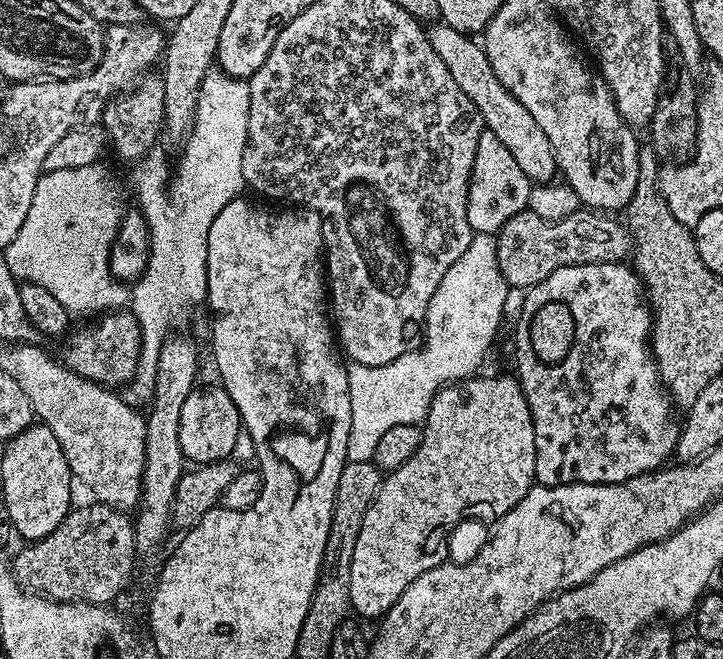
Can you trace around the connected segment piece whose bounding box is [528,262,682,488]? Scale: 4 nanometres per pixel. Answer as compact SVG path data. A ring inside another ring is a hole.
M621 262L618 264L575 264L574 266L566 266L565 268L559 268L558 270L554 270L554 274L550 274L550 278L546 279L546 286L560 286L560 288L564 288L564 292L572 292L572 296L570 298L574 298L574 296L584 296L584 306L586 306L586 302L598 302L598 310L600 310L600 318L602 318L602 334L604 334L604 338L602 338L602 346L604 346L604 350L600 350L600 344L598 344L598 350L596 352L592 352L592 362L586 362L586 378L588 378L588 384L584 384L584 394L578 394L578 396L574 396L572 400L570 398L566 398L566 400L528 400L528 405L530 406L530 412L532 417L534 418L534 446L536 447L536 484L544 484L548 488L553 488L554 486L562 486L563 484L621 484L622 482L626 482L630 478L634 478L635 476L641 476L643 472L654 472L657 471L665 465L669 463L670 457L675 453L676 444L680 441L680 433L682 431L681 425L678 423L676 425L676 420L672 417L672 412L674 413L674 405L666 391L666 385L660 381L660 370L656 367L655 360L652 359L652 350L650 347L650 337L652 334L652 313L646 303L645 293L642 291L642 285L640 283L639 276L636 275L635 271L627 263Z

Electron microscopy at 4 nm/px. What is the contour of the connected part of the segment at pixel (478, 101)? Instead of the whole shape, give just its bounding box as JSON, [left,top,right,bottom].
[427,22,554,185]

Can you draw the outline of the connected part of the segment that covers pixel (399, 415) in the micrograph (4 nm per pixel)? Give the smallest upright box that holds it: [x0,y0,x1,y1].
[347,362,432,462]

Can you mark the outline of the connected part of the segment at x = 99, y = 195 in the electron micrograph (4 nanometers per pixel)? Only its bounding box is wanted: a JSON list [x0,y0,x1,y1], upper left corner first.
[6,163,128,317]

